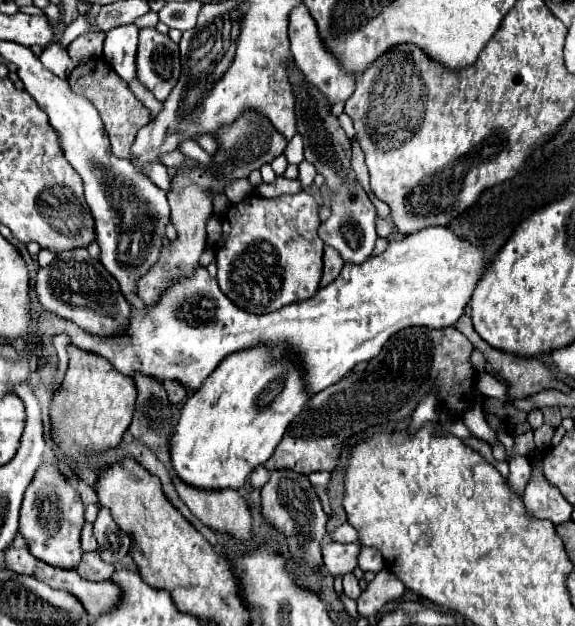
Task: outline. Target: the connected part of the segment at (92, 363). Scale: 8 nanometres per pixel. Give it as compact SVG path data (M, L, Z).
M71 345L67 347L67 353L69 369L61 391L55 393L55 403L51 407L51 421L55 427L53 439L61 445L61 449L67 455L71 455L73 459L81 459L91 453L101 453L107 447L115 447L121 441L125 429L131 425L137 391L133 379L127 379L127 375L119 375L119 371L115 371L115 367L111 367L111 363L107 363L107 359L103 359L101 355L91 355L89 351L79 351L79 347Z

